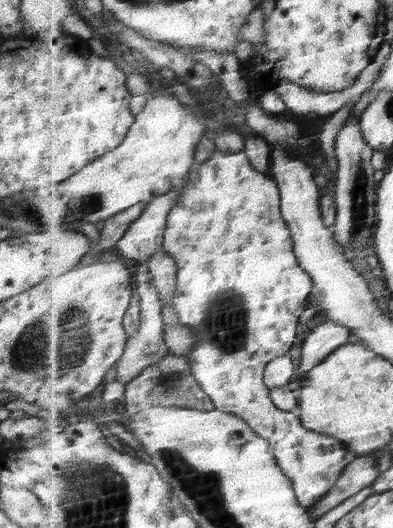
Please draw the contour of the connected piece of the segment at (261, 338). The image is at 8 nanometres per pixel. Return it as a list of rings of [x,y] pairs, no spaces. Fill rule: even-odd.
[[[219,150],[214,155],[214,158],[211,158],[211,160],[203,164],[197,165],[192,170],[187,186],[182,190],[181,197],[179,197],[177,207],[173,208],[173,210],[171,210],[171,215],[169,215],[164,250],[167,251],[177,262],[177,265],[179,265],[177,296],[175,296],[175,300],[173,300],[173,307],[175,307],[175,311],[179,314],[179,322],[183,325],[189,325],[195,329],[195,333],[199,335],[199,344],[197,344],[195,349],[187,356],[189,361],[191,361],[191,365],[193,365],[193,375],[197,376],[199,383],[201,383],[201,387],[212,397],[217,409],[244,418],[251,424],[251,428],[253,428],[259,436],[263,436],[263,438],[267,438],[267,440],[271,442],[273,454],[275,454],[275,458],[277,458],[277,464],[279,464],[281,468],[284,468],[289,478],[292,478],[300,503],[310,510],[315,510],[315,506],[319,504],[319,500],[323,500],[323,498],[335,488],[335,484],[337,484],[341,476],[344,475],[345,469],[357,459],[358,454],[353,451],[353,449],[349,449],[349,445],[347,445],[345,441],[341,441],[341,439],[335,436],[305,427],[301,417],[297,417],[291,410],[283,410],[275,405],[272,400],[272,389],[269,388],[269,385],[265,382],[266,370],[269,363],[273,362],[276,358],[287,355],[287,352],[295,346],[295,341],[298,341],[297,326],[299,326],[301,314],[305,312],[305,306],[307,306],[313,292],[316,290],[313,276],[301,266],[299,258],[297,257],[295,248],[296,242],[293,238],[293,234],[291,234],[292,228],[289,228],[288,221],[283,218],[284,212],[281,212],[282,191],[279,190],[277,184],[275,179],[271,180],[269,175],[265,178],[265,174],[253,166],[247,152],[223,153]]]

